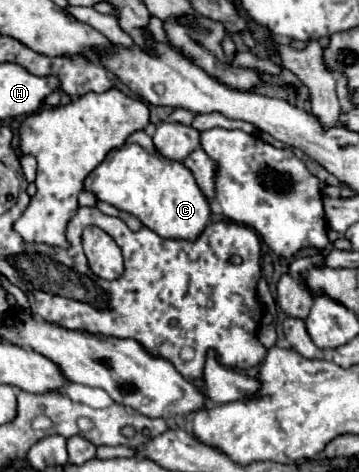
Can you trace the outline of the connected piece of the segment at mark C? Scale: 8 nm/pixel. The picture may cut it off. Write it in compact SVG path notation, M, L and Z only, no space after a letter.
M134 132L122 148L112 150L104 162L86 176L84 190L92 192L98 200L136 216L146 228L162 238L194 240L210 220L208 200L200 192L190 170L186 170L182 162L164 158L146 132Z

